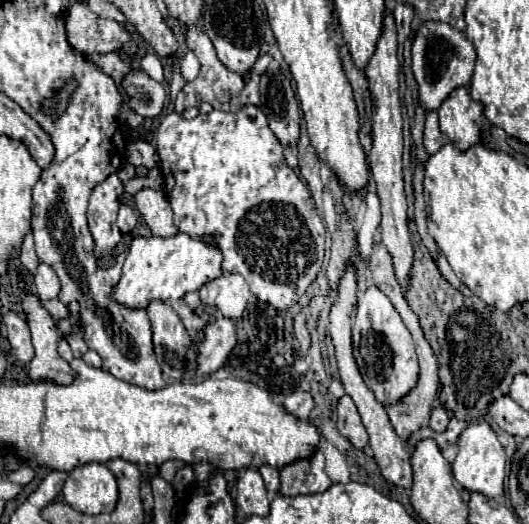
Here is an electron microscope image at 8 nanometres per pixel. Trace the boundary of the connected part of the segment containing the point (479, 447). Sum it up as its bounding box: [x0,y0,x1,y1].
[453,421,505,497]

